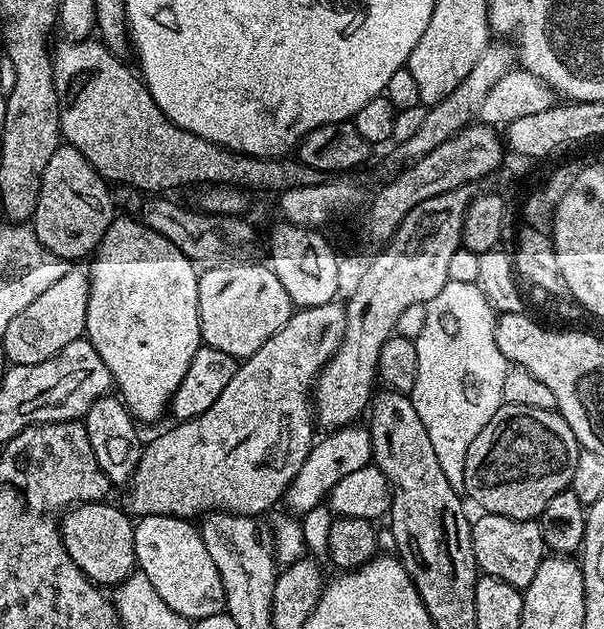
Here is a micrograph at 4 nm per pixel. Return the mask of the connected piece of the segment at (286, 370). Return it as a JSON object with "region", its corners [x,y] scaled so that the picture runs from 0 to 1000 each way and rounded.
{"region":[[[553,479],[541,485],[522,485],[520,488],[500,488],[487,493],[482,506],[469,517],[469,523],[462,523],[462,529],[450,533],[421,564],[412,566],[411,571],[394,582],[389,599],[382,599],[382,606],[376,606],[376,614],[369,618],[369,625],[363,625],[356,644],[349,644],[349,650],[343,650],[343,657],[336,657],[321,666],[295,671],[291,676],[286,676],[293,679],[270,687],[268,692],[257,693],[248,704],[245,700],[238,706],[233,731],[220,754],[219,769],[209,779],[215,781],[207,787],[207,800],[204,798],[205,811],[212,812],[215,820],[220,822],[286,819],[290,824],[320,828],[328,822],[338,822],[356,812],[377,812],[381,819],[432,822],[437,812],[449,811],[457,800],[464,801],[472,792],[472,779],[478,776],[482,765],[488,765],[488,752],[495,752],[495,746],[502,746],[502,733],[508,733],[508,727],[518,719],[518,706],[522,703],[522,690],[518,692],[522,649],[515,633],[518,617],[531,588],[545,579],[551,563],[565,553],[570,534],[571,491],[563,480]]]}

